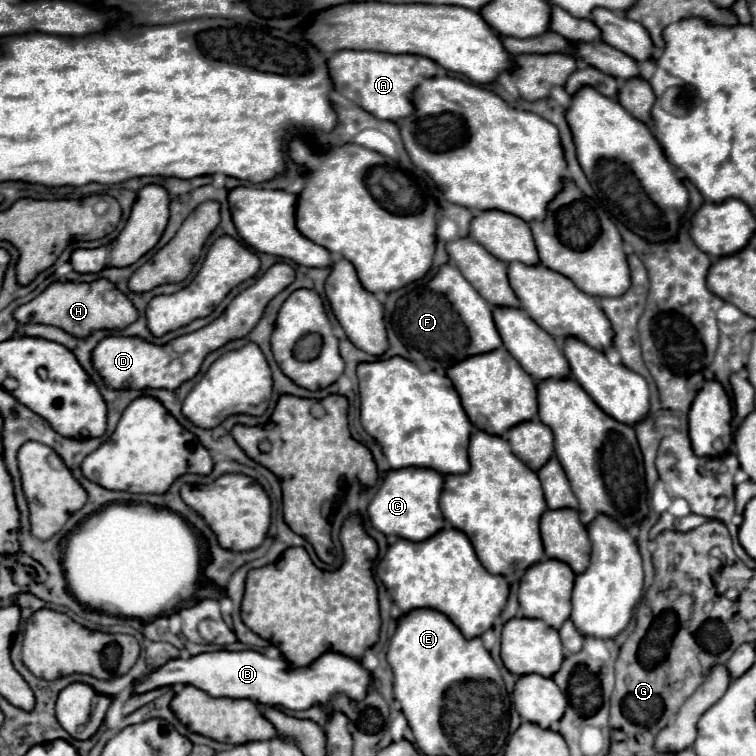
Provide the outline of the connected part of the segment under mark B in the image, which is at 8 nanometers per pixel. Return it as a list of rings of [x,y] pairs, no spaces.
[[[220,650],[220,652],[198,654],[188,660],[180,660],[180,658],[170,660],[162,668],[150,672],[142,682],[138,682],[134,692],[140,694],[160,686],[190,684],[216,698],[224,698],[224,696],[250,698],[266,706],[282,706],[288,710],[308,710],[314,704],[328,704],[338,694],[346,694],[350,700],[360,702],[368,694],[370,680],[372,680],[370,670],[366,670],[360,662],[336,652],[328,652],[320,656],[306,668],[290,668],[284,658],[270,660],[254,650],[244,650],[244,652]]]

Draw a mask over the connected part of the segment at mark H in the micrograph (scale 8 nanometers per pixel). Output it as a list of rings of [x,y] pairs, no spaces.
[[[96,280],[92,284],[80,282],[54,282],[40,296],[14,310],[14,318],[20,324],[48,324],[56,326],[74,338],[88,338],[96,330],[124,330],[136,322],[138,312],[132,302],[116,290],[108,280]]]

